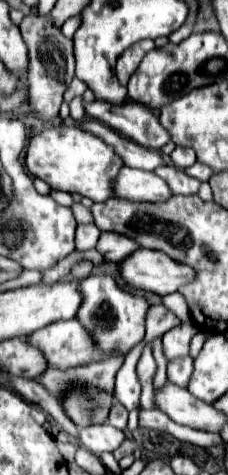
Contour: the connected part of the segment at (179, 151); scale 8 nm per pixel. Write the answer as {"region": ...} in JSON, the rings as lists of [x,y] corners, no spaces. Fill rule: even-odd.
{"region":[[[176,148],[172,154],[170,154],[170,160],[176,168],[184,170],[188,166],[192,166],[196,162],[196,154],[192,148]]]}

